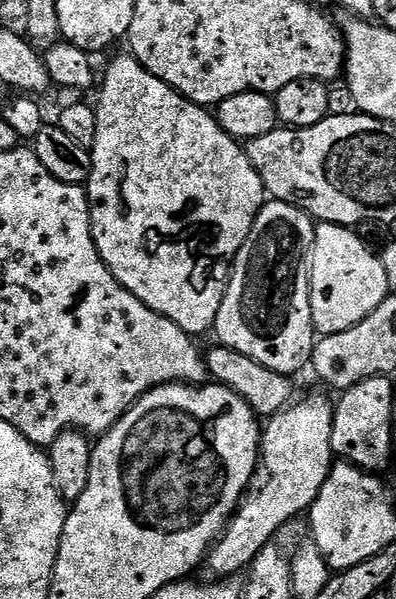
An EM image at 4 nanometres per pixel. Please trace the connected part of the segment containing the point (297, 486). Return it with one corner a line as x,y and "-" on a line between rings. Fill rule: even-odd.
309,396
302,404
294,403
283,412
268,417
261,433
261,451
257,462
257,470
253,474
251,487
246,491
231,523
222,533
220,540
209,550
207,568
217,578
233,578
236,572
244,573
258,554
274,543
277,531
284,524
289,524
297,515
308,513
309,508
319,498
319,490
323,490
323,482
327,482
327,474
335,463
331,446
331,430
333,429
334,405
329,404
325,396

